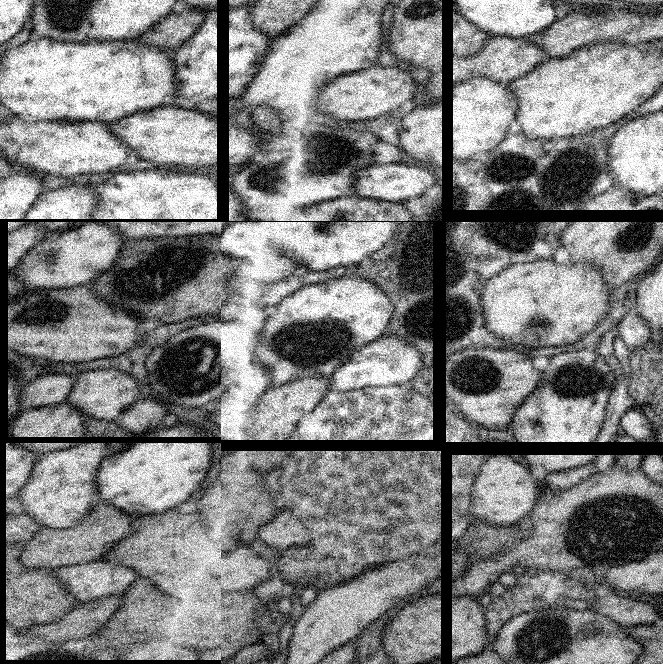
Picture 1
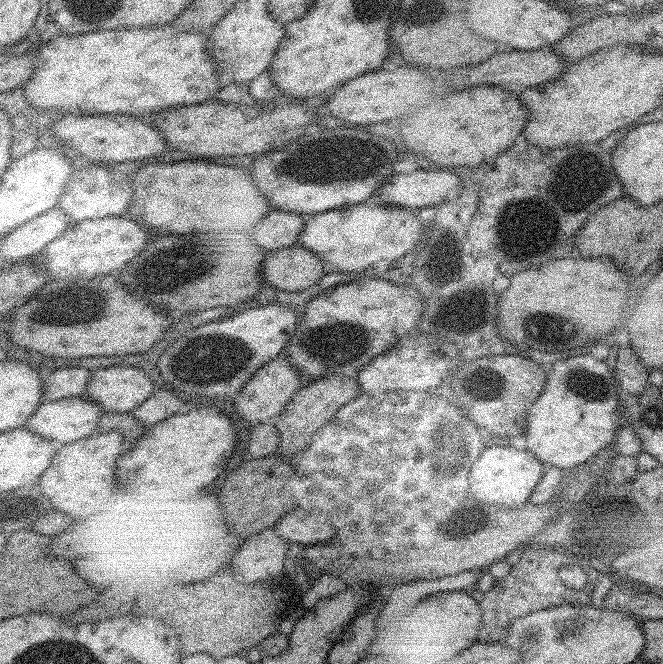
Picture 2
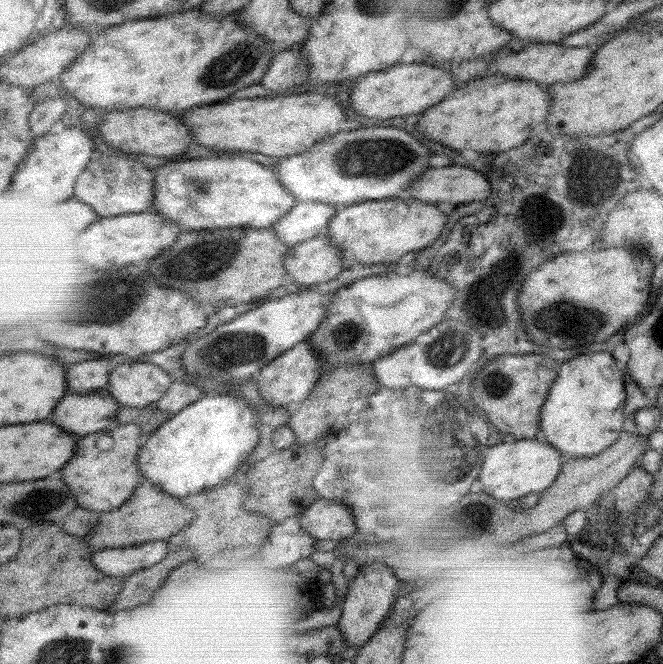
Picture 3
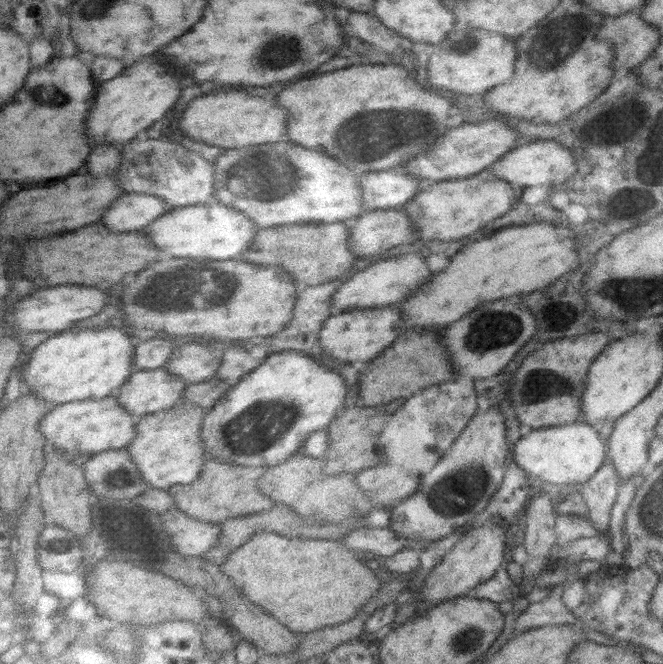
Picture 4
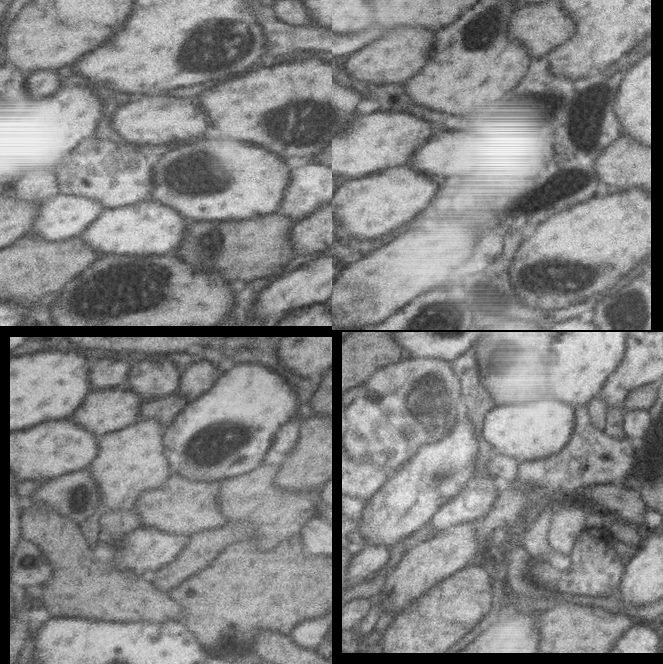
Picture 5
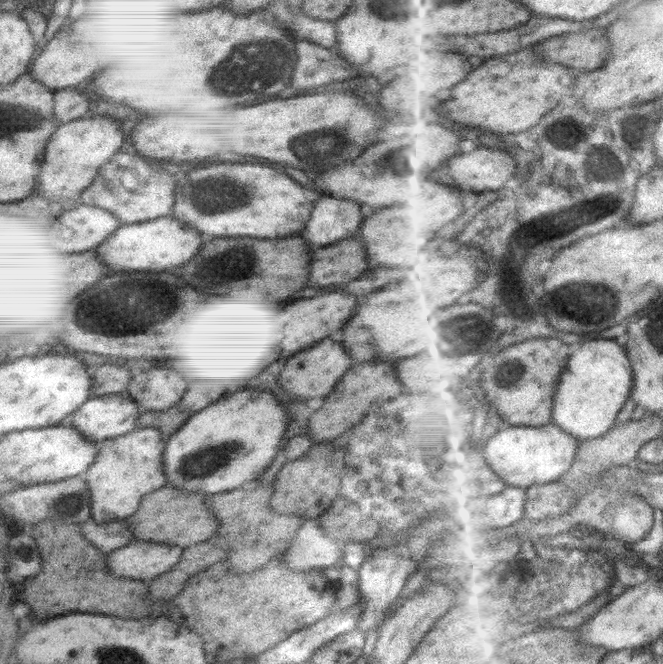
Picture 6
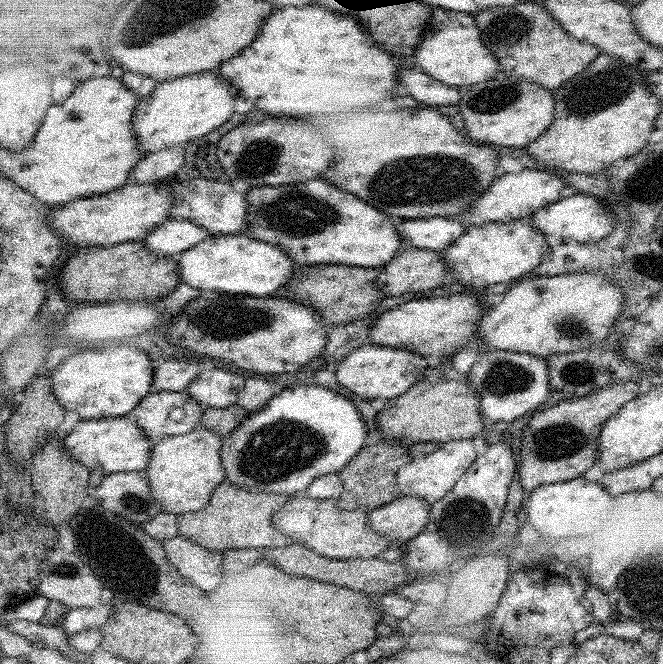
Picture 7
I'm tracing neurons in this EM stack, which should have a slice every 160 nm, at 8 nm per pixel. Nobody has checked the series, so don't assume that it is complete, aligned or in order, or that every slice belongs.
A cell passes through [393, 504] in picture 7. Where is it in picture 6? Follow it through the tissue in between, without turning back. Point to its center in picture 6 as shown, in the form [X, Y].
[344, 523]

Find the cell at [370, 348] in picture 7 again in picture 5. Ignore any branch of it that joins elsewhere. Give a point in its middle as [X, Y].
[310, 350]

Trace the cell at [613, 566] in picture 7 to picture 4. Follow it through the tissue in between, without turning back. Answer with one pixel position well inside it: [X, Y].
[628, 445]

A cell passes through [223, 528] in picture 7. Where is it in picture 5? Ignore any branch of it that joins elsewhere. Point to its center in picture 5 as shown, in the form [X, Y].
[184, 507]

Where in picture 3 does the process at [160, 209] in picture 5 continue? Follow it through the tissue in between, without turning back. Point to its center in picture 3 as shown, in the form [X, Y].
[110, 243]

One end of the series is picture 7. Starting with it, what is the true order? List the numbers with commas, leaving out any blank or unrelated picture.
7, 4, 5, 6, 3, 2, 1

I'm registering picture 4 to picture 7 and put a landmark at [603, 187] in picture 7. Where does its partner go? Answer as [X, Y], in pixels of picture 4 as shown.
[586, 123]

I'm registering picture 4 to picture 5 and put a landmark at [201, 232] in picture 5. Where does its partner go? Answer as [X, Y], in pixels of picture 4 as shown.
[240, 239]

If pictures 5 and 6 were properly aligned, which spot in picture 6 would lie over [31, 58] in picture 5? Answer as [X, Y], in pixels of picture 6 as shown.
[81, 65]

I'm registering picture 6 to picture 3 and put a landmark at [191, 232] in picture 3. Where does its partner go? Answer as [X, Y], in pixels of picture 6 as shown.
[192, 242]

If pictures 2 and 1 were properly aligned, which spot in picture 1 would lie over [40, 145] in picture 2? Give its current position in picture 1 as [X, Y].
[33, 150]

